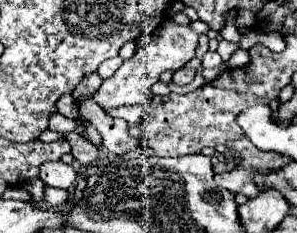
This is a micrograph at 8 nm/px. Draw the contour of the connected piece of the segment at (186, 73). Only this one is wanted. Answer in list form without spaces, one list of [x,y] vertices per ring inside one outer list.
[[[183,67],[183,69],[179,69],[179,71],[173,73],[173,83],[175,85],[187,85],[187,83],[193,81],[193,77],[195,77],[195,71]]]

